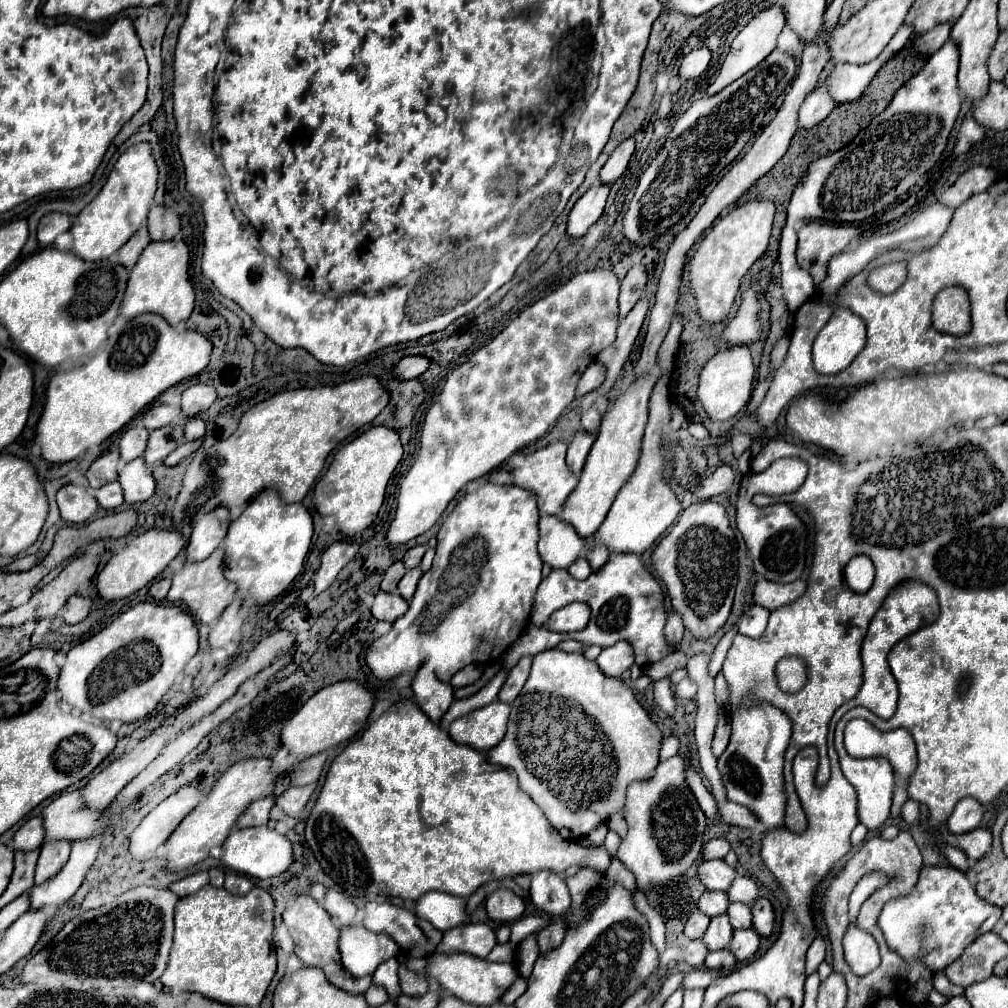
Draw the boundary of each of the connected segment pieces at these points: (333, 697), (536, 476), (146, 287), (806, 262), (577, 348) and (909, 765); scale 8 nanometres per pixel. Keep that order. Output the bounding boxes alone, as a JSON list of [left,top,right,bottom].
[[281,682,373,760],[513,442,577,514],[121,240,195,326],[797,222,857,286],[387,270,619,546],[845,718,917,818]]

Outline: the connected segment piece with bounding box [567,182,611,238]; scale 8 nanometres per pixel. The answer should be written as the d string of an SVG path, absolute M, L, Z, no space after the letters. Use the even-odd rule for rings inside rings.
M593 184L573 206L571 214L569 214L569 228L567 234L573 238L583 236L589 226L593 226L599 216L603 214L603 208L607 204L607 196L609 196L611 184Z

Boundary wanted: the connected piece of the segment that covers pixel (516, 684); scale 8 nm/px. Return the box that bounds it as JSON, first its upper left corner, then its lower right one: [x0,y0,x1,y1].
[499,656,533,704]

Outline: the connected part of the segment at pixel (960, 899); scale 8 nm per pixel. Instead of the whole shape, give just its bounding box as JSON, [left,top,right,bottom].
[879,866,1001,972]

